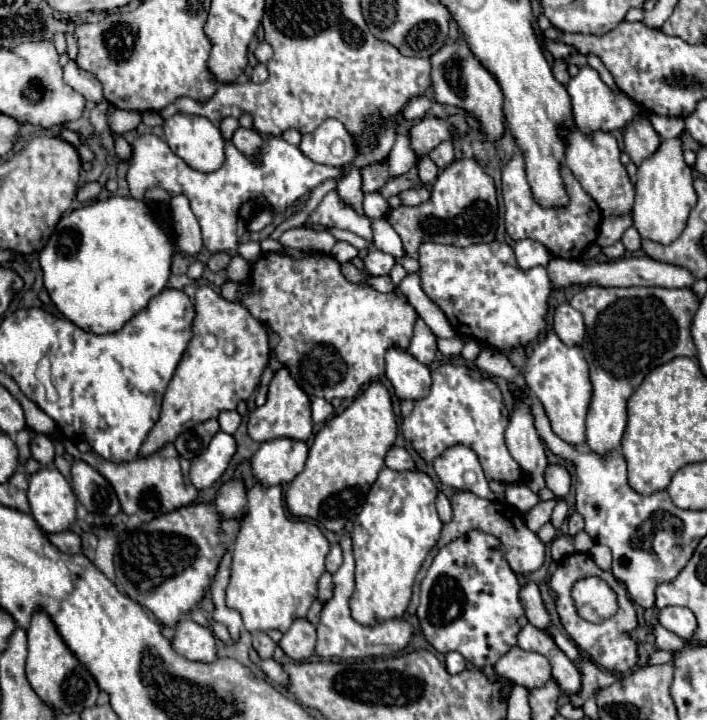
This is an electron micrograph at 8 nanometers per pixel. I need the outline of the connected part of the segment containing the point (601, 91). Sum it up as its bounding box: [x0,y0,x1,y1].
[566,66,638,132]

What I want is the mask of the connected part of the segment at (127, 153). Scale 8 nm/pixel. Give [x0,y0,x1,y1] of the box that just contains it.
[114,137,132,161]

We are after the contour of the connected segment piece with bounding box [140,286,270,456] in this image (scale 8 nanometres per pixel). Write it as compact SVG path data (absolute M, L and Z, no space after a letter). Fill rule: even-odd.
M202 286L196 292L194 306L196 306L196 318L192 324L194 336L176 368L174 378L168 384L160 420L154 424L148 438L144 440L140 456L150 456L152 452L156 452L156 448L174 442L176 436L180 436L180 432L194 428L204 420L218 418L218 414L224 410L236 410L236 404L240 400L248 400L248 396L254 392L254 388L260 382L262 370L268 364L270 348L266 328L240 302L226 302L210 286ZM206 334L212 334L216 338L214 348L206 348L202 344L202 338Z

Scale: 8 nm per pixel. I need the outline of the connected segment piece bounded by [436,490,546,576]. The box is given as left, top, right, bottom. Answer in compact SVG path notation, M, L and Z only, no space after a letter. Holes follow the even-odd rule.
M464 490L454 492L450 502L452 502L452 520L442 526L442 534L440 534L436 548L442 548L450 540L454 540L454 538L458 538L470 530L482 530L482 532L490 532L490 534L500 538L502 548L504 548L504 556L516 574L528 576L544 564L546 546L542 544L542 540L534 532L528 530L520 512L510 510L508 504L502 504L500 500L484 500L484 498L480 498L472 492L464 492ZM512 516L514 516L514 520L512 520Z

